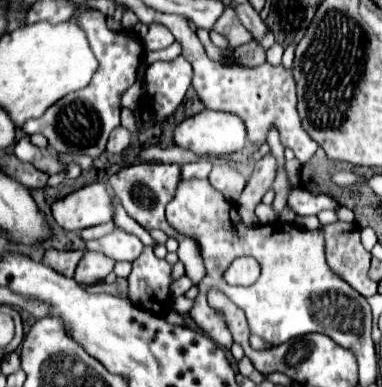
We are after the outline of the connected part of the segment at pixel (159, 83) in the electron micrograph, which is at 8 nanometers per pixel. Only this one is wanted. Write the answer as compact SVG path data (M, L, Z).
M180 55L174 61L156 61L146 71L148 109L156 113L156 123L164 121L182 103L186 89L192 83L192 67Z

